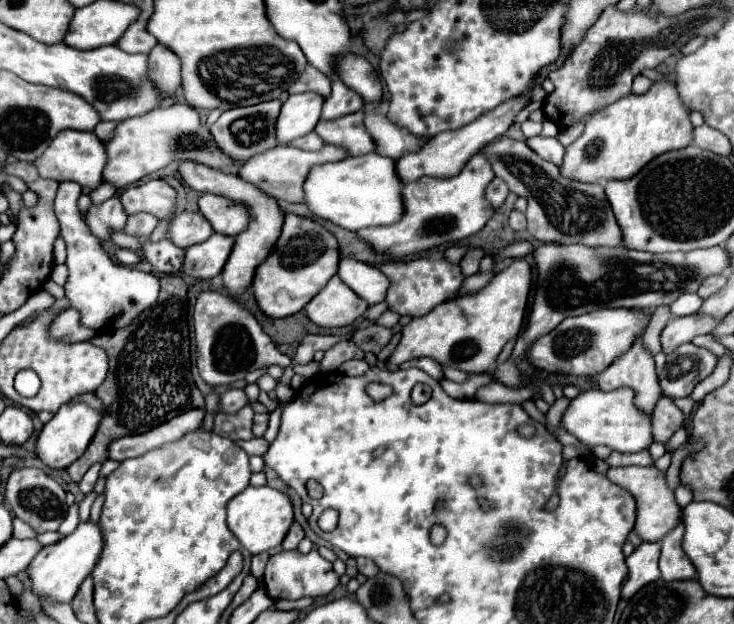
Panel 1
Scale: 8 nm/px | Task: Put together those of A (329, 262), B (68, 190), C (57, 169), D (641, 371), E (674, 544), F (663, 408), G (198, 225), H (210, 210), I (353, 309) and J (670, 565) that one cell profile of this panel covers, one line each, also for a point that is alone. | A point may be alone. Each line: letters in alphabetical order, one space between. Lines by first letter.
A
B
C
D
E J
F
G
H
I

